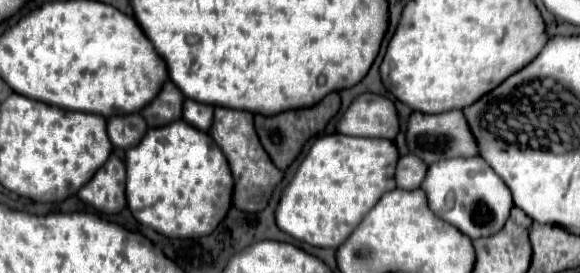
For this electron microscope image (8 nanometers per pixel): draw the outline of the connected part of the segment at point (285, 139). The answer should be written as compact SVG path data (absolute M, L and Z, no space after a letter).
M332 92L312 108L288 110L284 114L276 114L276 116L256 116L254 118L256 132L258 132L258 138L260 138L262 146L264 146L264 150L272 158L272 162L280 170L286 170L296 160L296 156L302 152L304 142L308 142L312 136L320 134L328 126L328 122L332 120L332 116L338 114L338 110L340 110L340 96L336 92Z

